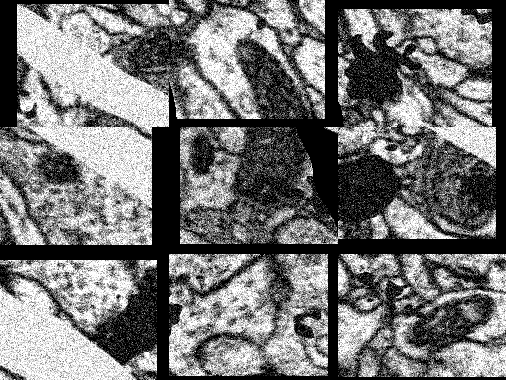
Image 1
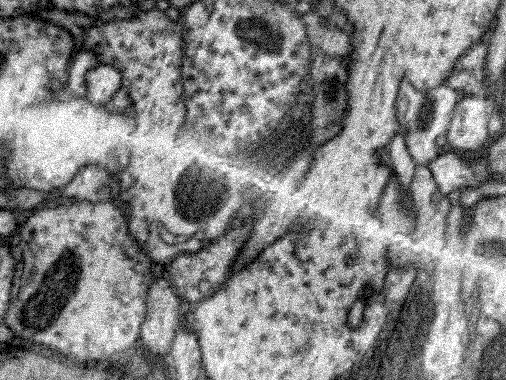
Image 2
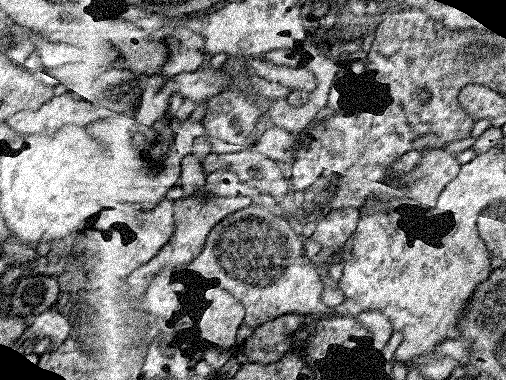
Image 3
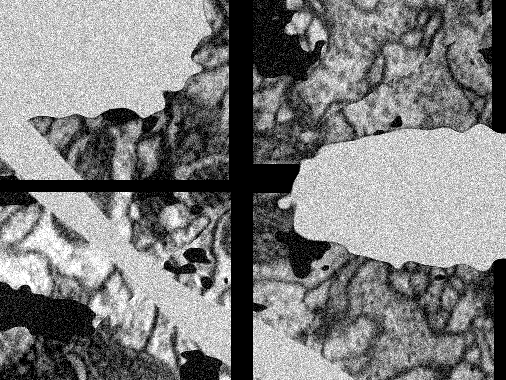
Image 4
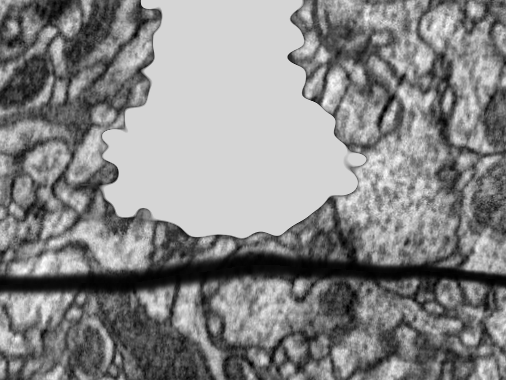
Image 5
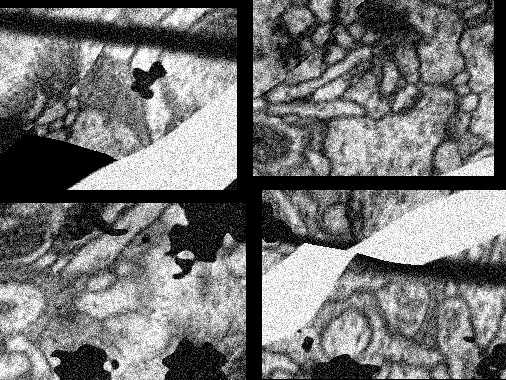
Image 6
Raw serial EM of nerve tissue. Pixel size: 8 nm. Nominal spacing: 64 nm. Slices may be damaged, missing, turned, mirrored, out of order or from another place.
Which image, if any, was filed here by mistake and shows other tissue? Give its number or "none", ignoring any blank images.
2

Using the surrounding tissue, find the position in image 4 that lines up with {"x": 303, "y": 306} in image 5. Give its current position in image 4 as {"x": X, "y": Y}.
{"x": 317, "y": 308}

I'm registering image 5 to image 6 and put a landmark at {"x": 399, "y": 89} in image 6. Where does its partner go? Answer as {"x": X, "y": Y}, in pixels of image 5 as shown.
{"x": 381, "y": 103}

